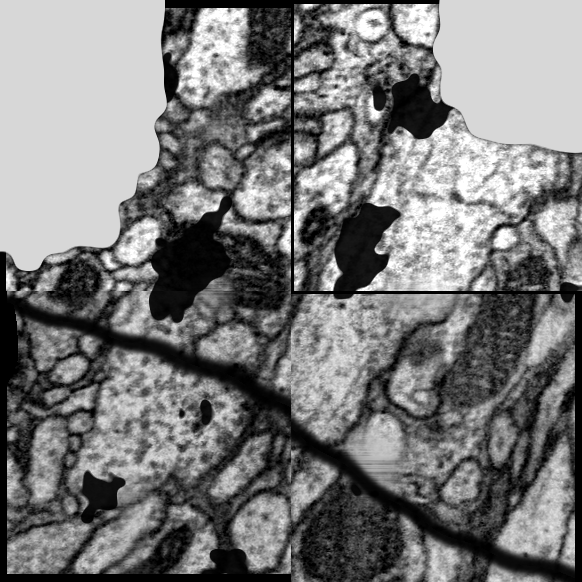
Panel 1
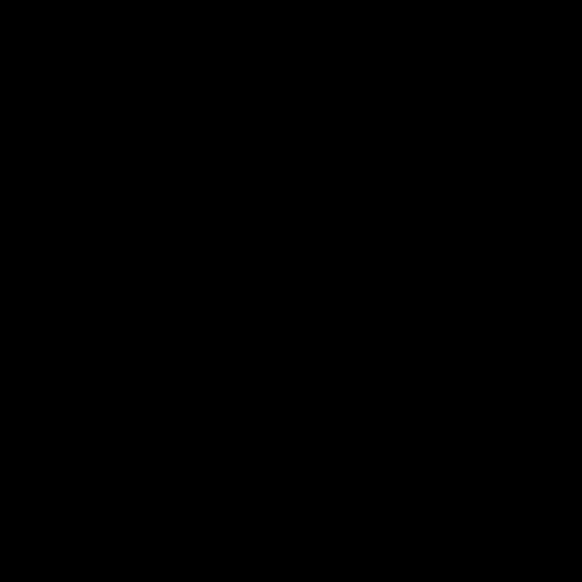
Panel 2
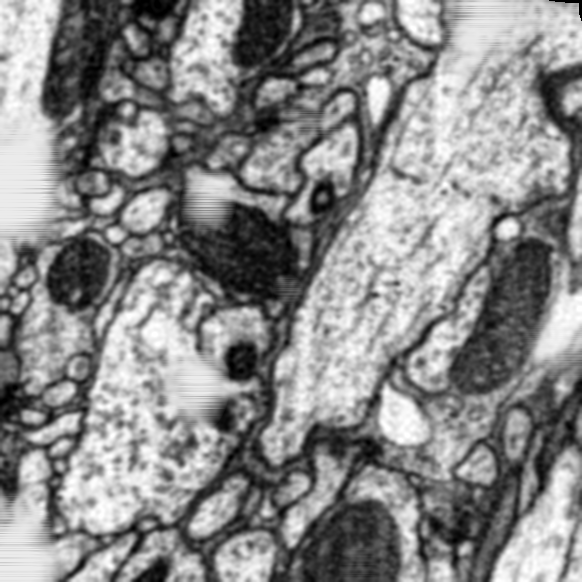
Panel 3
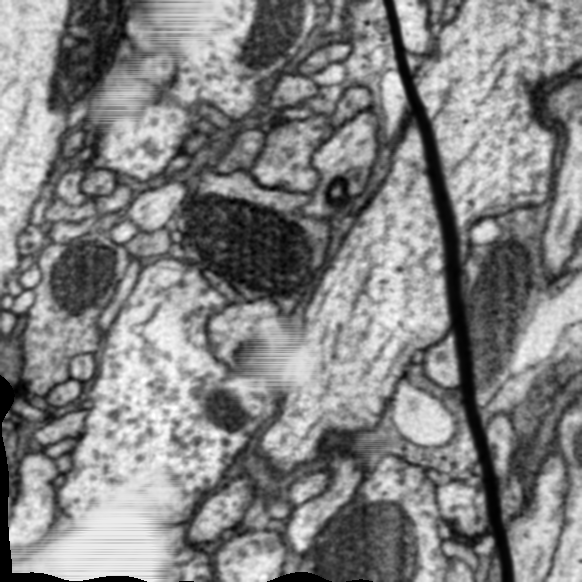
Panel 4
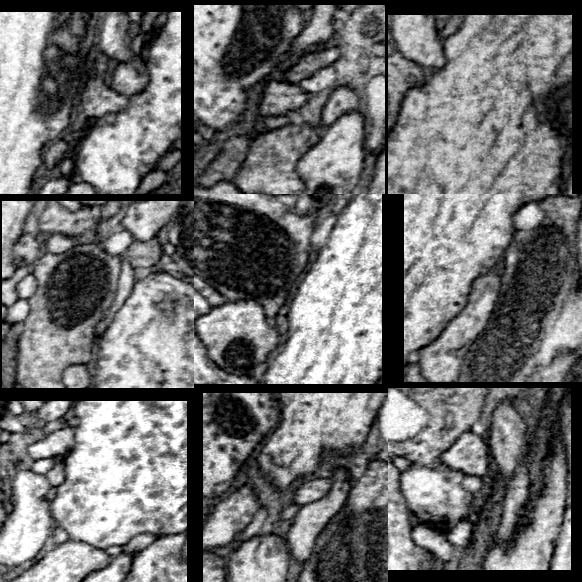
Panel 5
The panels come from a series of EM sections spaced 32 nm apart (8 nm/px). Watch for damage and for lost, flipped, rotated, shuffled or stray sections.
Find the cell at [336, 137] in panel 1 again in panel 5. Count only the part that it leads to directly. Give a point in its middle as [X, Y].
[344, 101]

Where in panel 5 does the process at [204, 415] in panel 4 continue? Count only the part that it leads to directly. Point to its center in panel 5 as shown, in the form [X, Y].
[161, 434]

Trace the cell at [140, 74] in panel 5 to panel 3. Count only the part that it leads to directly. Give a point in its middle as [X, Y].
[154, 73]

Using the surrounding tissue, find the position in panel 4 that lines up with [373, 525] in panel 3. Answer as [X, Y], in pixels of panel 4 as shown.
[391, 522]

